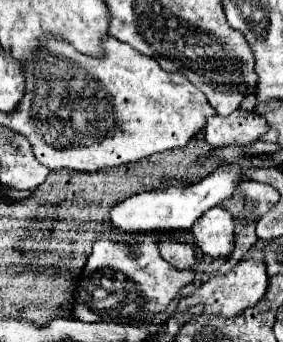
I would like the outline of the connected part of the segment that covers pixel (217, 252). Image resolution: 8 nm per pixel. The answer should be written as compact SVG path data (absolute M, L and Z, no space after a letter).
M215 206L193 224L193 238L197 248L205 254L221 258L229 256L233 250L233 230L235 218L223 206Z

